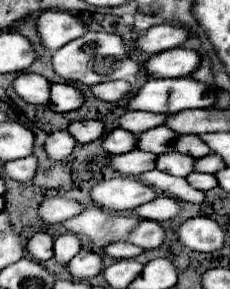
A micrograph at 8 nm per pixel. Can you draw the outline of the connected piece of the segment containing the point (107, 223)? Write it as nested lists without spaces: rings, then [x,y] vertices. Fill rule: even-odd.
[[[87,208],[79,216],[69,218],[63,222],[63,226],[73,234],[85,234],[91,238],[91,242],[99,248],[105,248],[107,244],[127,240],[131,228],[139,224],[141,218],[135,218],[133,214],[121,216],[119,212],[107,212],[103,208]]]

